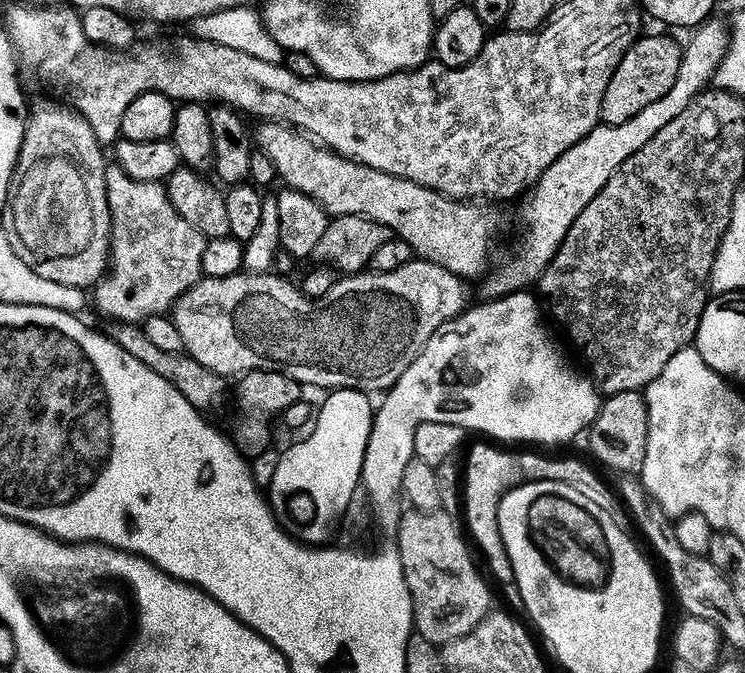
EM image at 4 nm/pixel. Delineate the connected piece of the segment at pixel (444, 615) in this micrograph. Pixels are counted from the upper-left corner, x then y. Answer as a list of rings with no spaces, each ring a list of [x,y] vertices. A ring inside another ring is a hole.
[[[408,510],[401,515],[394,532],[394,547],[400,552],[406,586],[412,599],[415,635],[426,638],[437,646],[449,644],[454,638],[470,634],[470,630],[474,630],[474,626],[478,626],[478,622],[493,607],[492,596],[468,553],[469,545],[460,541],[461,525],[456,525],[452,516],[453,513],[448,510]]]

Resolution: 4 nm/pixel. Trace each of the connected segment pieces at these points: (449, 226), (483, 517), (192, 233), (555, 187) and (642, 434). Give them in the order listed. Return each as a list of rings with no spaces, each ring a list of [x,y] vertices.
[[[260,122],[257,125],[256,132],[254,128],[254,144],[259,155],[270,158],[277,177],[281,181],[285,180],[288,183],[285,185],[291,191],[301,192],[314,198],[314,202],[321,204],[329,217],[362,216],[365,220],[382,222],[382,226],[386,226],[399,239],[407,242],[419,259],[434,262],[461,278],[469,278],[468,276],[480,278],[489,271],[488,251],[491,250],[492,239],[500,228],[500,216],[492,209],[495,207],[491,203],[451,200],[440,192],[410,182],[401,176],[386,174],[377,168],[360,164],[348,156],[340,156],[332,149],[325,148],[313,137],[283,122]]]
[[[492,442],[476,444],[468,452],[468,465],[462,468],[462,513],[466,532],[472,535],[471,543],[480,547],[492,576],[504,588],[515,589],[516,579],[510,558],[506,554],[506,546],[502,542],[502,534],[498,530],[498,506],[505,492],[517,484],[527,480],[557,480],[563,484],[573,479],[572,467],[576,460],[572,456],[547,456],[544,450],[528,450],[532,452],[507,452],[507,447],[497,446]]]
[[[118,166],[105,167],[104,177],[108,209],[112,219],[112,243],[110,267],[102,281],[104,292],[97,294],[96,308],[108,322],[140,326],[151,316],[165,315],[184,291],[202,279],[200,267],[206,237],[179,216],[163,183],[135,180]]]
[[[716,19],[705,20],[691,33],[692,41],[683,45],[678,78],[674,78],[670,94],[658,98],[658,102],[650,102],[650,106],[645,106],[627,122],[597,124],[590,130],[590,134],[586,134],[586,138],[574,142],[574,146],[570,146],[570,150],[559,156],[531,185],[530,191],[523,197],[524,205],[520,208],[524,215],[524,241],[505,264],[497,268],[495,265],[483,277],[485,297],[499,298],[535,285],[542,270],[546,270],[550,258],[558,250],[562,238],[566,238],[566,230],[570,230],[574,218],[578,218],[586,202],[590,202],[590,198],[594,198],[594,194],[598,194],[598,190],[610,182],[610,174],[614,174],[614,170],[618,170],[618,166],[622,166],[622,162],[630,158],[634,150],[642,150],[642,146],[646,146],[646,142],[650,142],[650,138],[654,138],[654,134],[658,134],[658,130],[662,130],[670,118],[676,118],[699,92],[709,87],[726,47],[725,21],[723,24]]]
[[[622,390],[605,395],[601,399],[595,418],[586,429],[587,436],[588,448],[592,451],[593,456],[591,459],[597,465],[605,464],[612,472],[624,472],[620,474],[638,474],[642,470],[642,462],[646,458],[646,402],[643,391]]]

